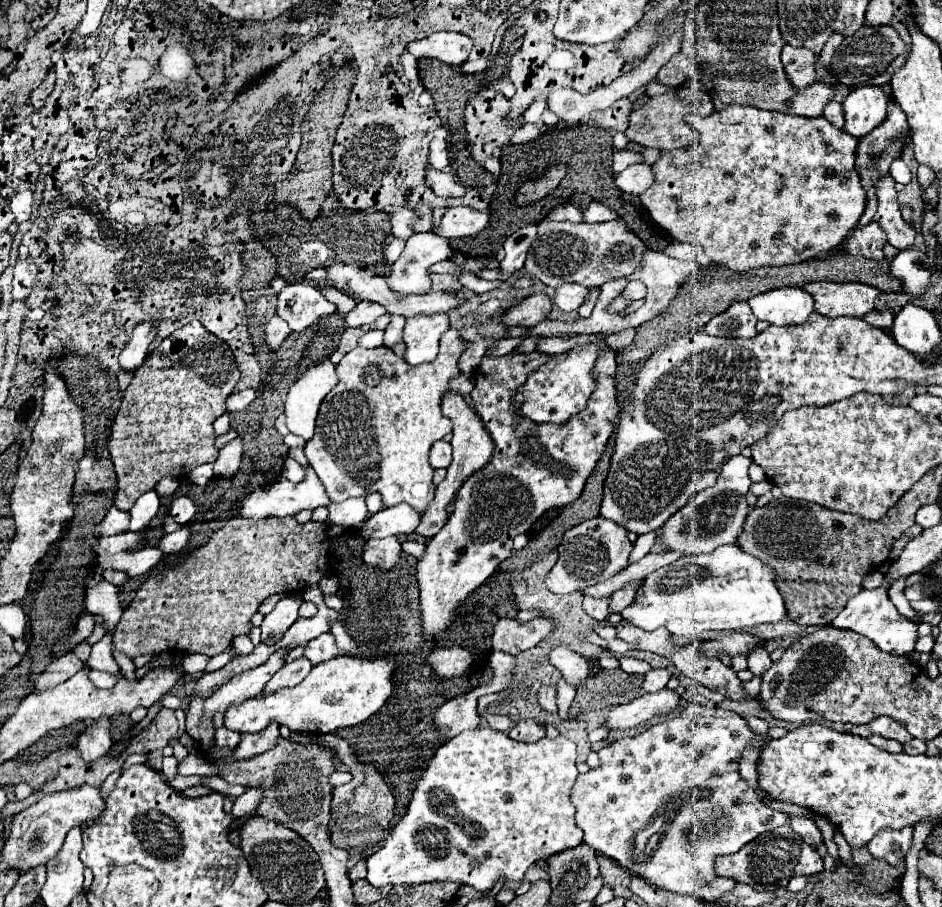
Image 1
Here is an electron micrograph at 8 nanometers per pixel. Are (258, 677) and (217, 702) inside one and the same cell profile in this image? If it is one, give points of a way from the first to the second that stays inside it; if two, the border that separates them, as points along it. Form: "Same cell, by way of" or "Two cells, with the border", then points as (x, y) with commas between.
Same cell, by way of (237, 692)

